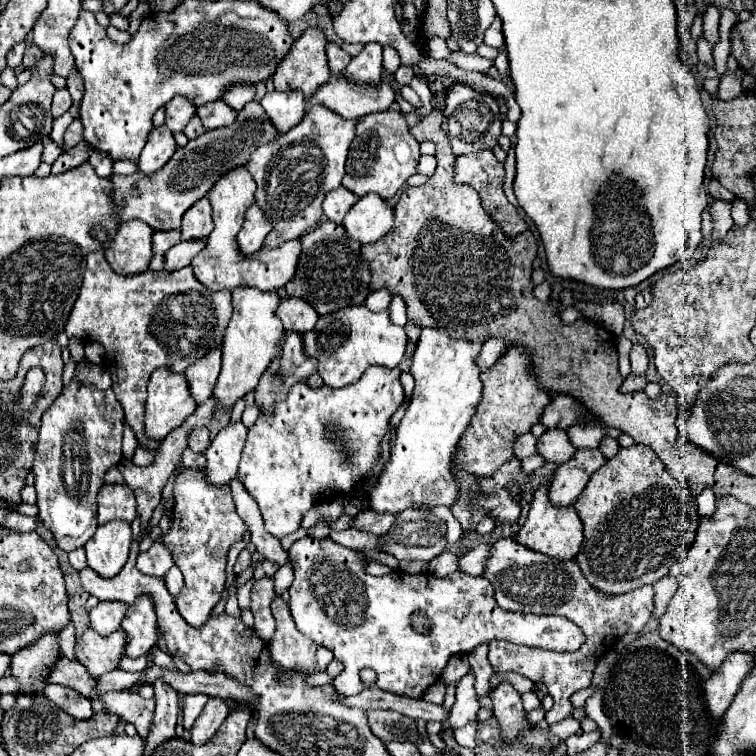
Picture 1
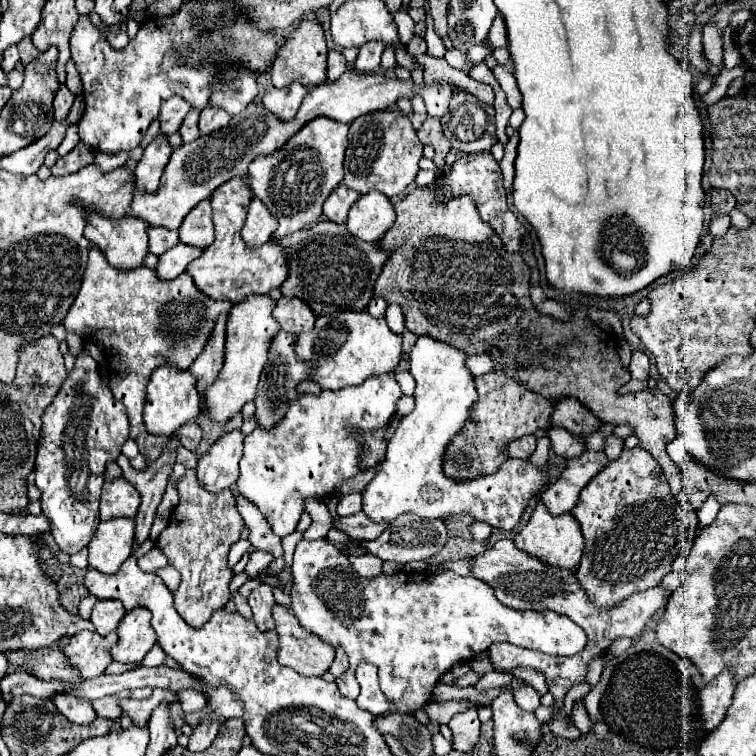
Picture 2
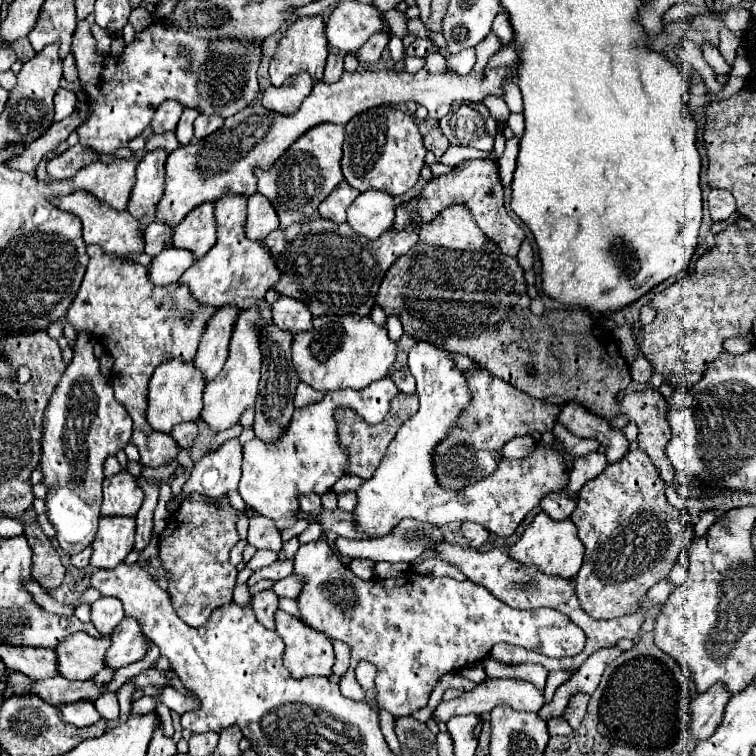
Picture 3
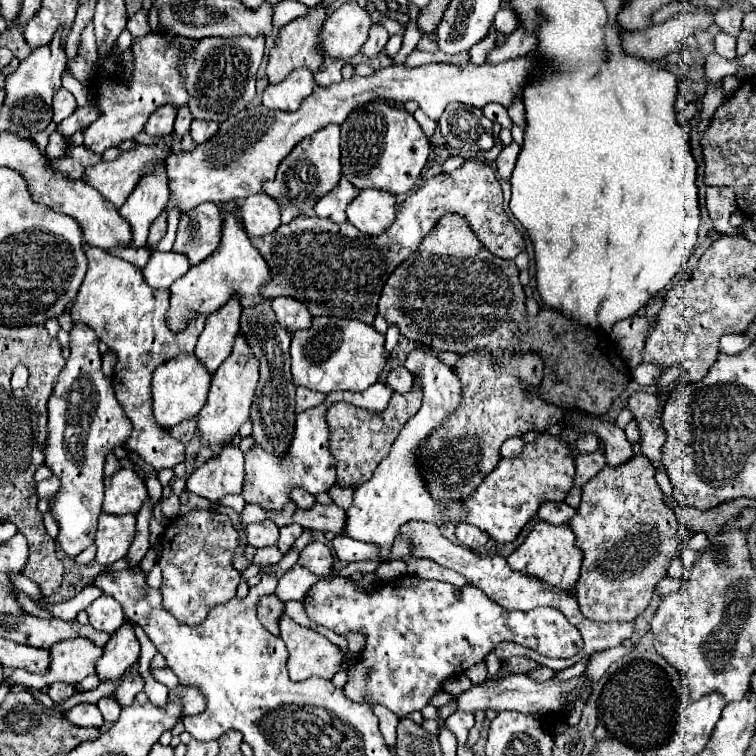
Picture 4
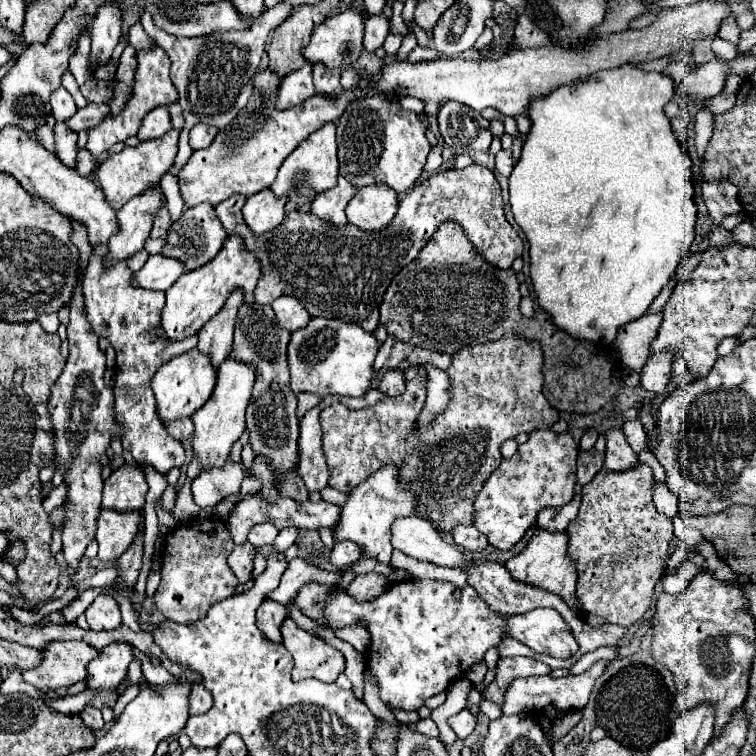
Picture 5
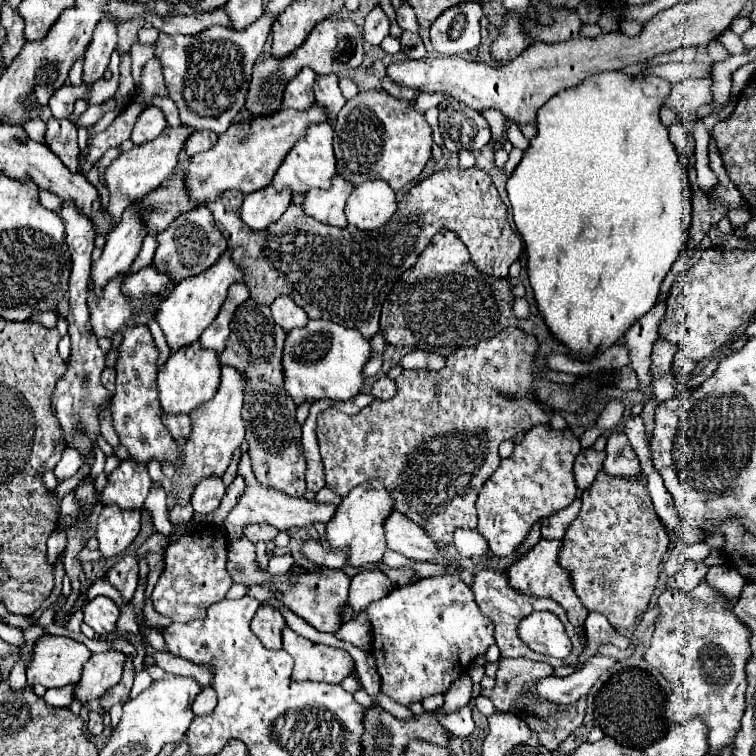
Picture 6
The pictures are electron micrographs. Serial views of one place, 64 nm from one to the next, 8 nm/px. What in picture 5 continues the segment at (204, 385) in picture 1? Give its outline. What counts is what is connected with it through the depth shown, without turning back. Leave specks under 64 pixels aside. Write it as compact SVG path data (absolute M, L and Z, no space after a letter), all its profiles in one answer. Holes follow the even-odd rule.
M234 290L224 308L204 324L204 328L198 332L200 342L198 350L208 354L212 360L212 366L218 368L232 352L232 336L236 328L236 314L238 306L242 304L242 290Z

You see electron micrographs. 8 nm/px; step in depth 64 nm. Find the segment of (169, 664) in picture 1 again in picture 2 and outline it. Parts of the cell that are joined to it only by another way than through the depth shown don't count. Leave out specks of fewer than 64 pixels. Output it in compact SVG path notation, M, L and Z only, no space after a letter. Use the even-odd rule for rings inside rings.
M154 644L154 646L152 646L152 650L144 656L142 666L160 666L160 664L164 664L164 660L166 660L164 650L162 650L158 644Z

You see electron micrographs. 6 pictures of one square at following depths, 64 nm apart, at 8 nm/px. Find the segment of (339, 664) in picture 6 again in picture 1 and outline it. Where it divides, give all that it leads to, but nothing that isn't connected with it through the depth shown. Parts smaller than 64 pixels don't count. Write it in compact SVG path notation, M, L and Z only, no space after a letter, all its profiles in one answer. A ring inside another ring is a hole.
M280 596L272 600L272 614L276 618L276 632L268 644L268 650L278 666L314 674L332 662L334 656L328 648L312 642L296 630L288 604Z

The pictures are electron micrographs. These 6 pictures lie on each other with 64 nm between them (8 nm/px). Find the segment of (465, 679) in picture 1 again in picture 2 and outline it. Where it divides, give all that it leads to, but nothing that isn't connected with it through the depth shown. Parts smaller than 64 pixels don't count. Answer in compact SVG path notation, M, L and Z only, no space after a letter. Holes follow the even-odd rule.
M470 706L464 712L452 716L448 726L454 734L454 748L460 752L470 752L472 746L478 742L478 734L480 734L480 720L476 706Z

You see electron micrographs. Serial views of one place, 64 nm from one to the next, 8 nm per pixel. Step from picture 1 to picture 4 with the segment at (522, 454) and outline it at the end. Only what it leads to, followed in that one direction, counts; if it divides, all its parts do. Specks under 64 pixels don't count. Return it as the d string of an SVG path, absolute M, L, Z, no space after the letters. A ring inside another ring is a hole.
M510 438L508 442L502 444L502 456L504 458L516 458L522 454L524 446L526 446L526 442L522 438Z

